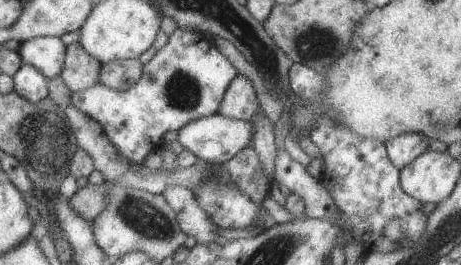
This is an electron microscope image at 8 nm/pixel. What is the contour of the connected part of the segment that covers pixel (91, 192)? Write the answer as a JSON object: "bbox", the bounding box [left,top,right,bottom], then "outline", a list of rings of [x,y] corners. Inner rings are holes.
{"bbox":[69,182,109,222],"outline":[[[106,182],[99,186],[89,183],[85,188],[79,188],[75,192],[75,195],[69,199],[69,206],[79,214],[80,218],[91,222],[99,212],[107,208],[105,206],[107,192],[109,192],[109,185]]]}

